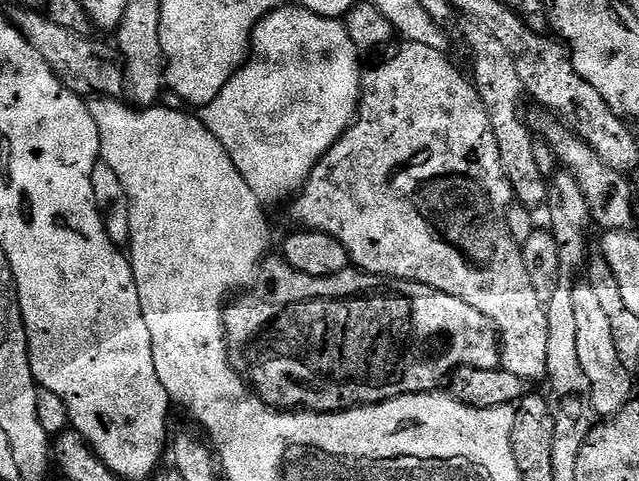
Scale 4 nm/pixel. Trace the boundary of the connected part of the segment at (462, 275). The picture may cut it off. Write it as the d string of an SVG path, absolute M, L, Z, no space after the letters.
M402 42L401 48L386 63L373 67L361 76L361 102L357 109L357 117L335 141L329 154L322 157L315 169L307 177L299 194L296 196L297 219L302 228L311 231L328 231L343 249L347 249L349 262L354 268L366 271L369 275L385 275L388 279L406 279L412 283L422 283L428 287L439 289L451 297L459 297L459 301L467 301L474 309L479 309L487 321L493 323L501 341L501 367L504 374L514 375L526 381L545 379L547 373L547 313L546 304L535 293L531 285L531 277L527 277L527 265L523 265L521 248L511 237L511 229L507 229L507 213L514 203L513 190L505 176L505 170L499 157L499 145L495 141L495 133L491 129L491 117L487 117L487 109L479 97L477 88L452 63L446 52L431 49L427 45L415 45Z

